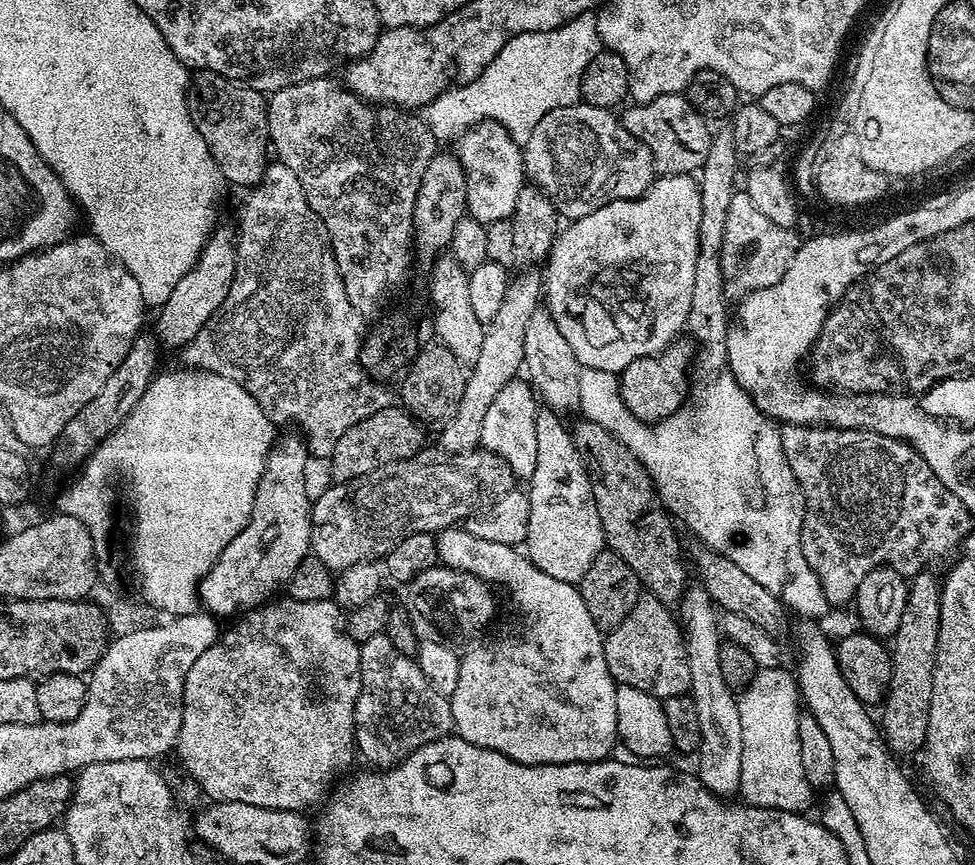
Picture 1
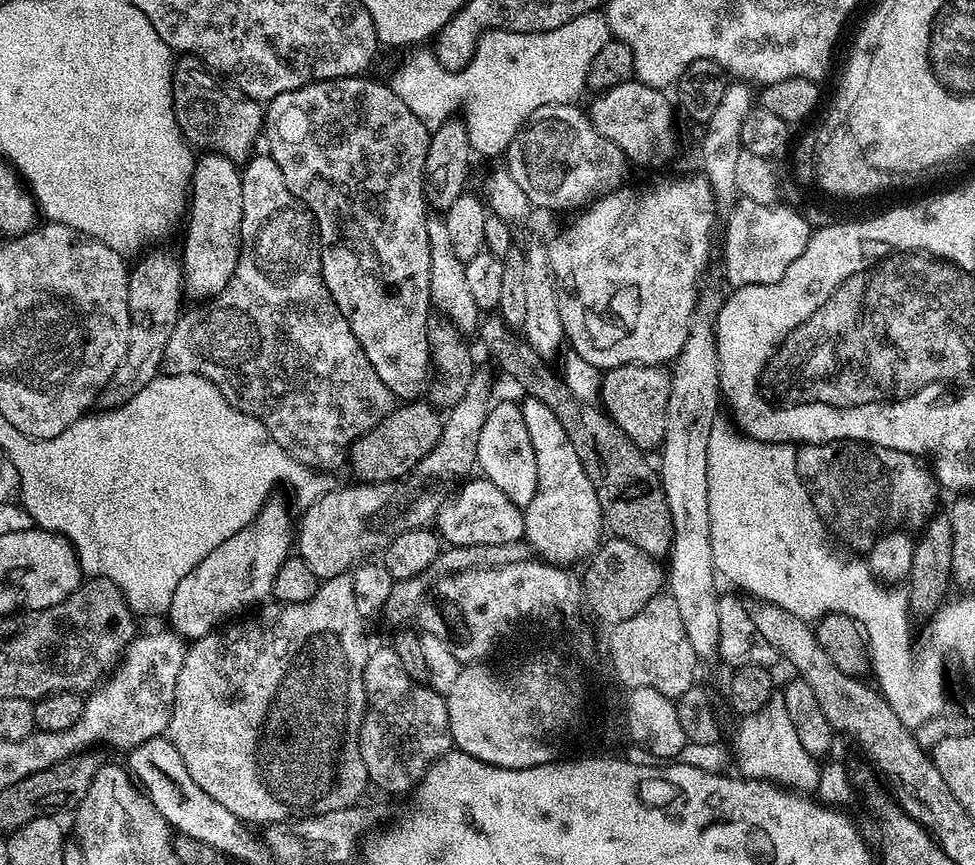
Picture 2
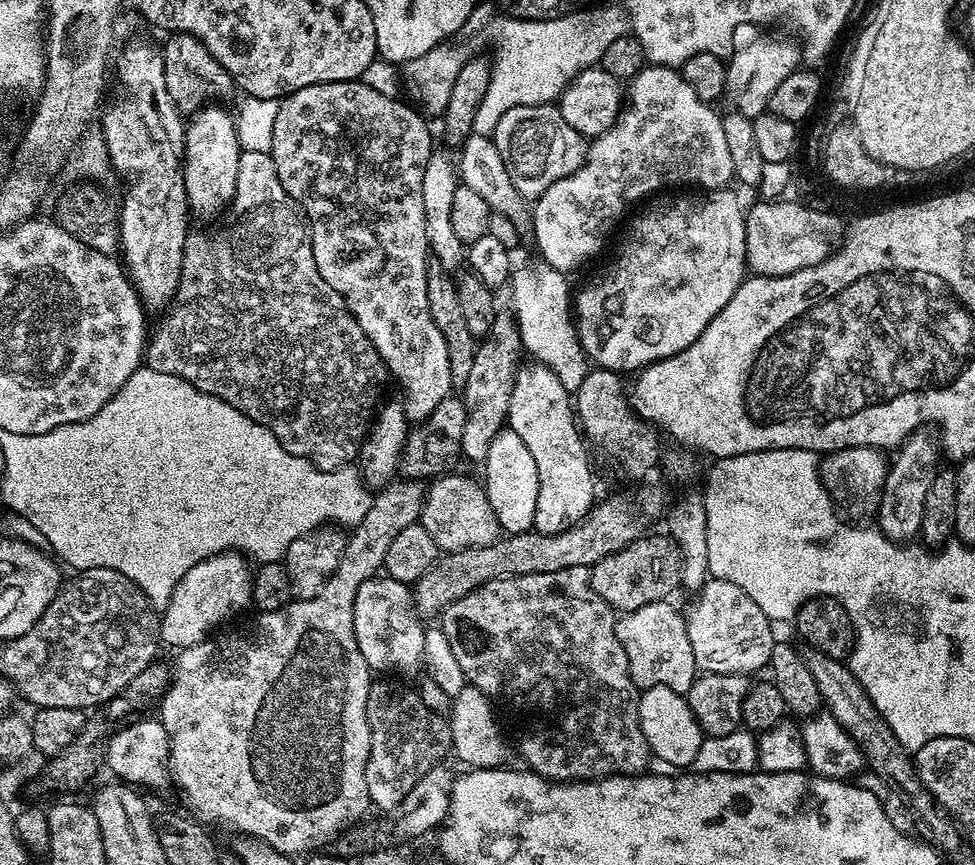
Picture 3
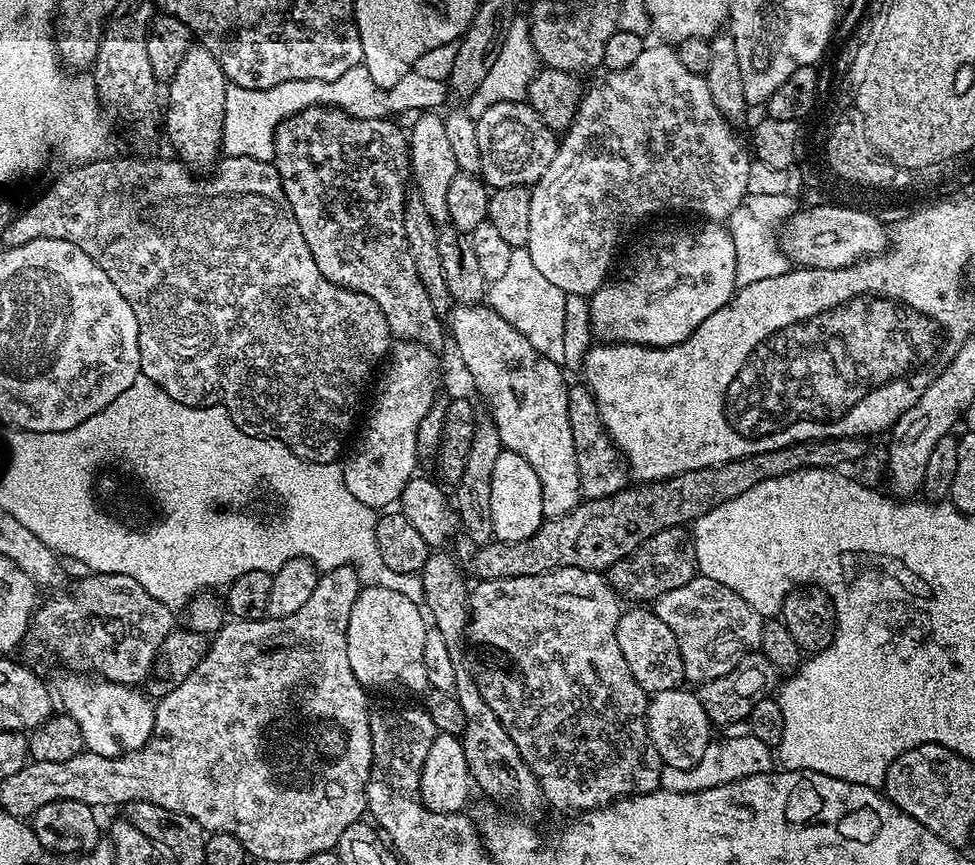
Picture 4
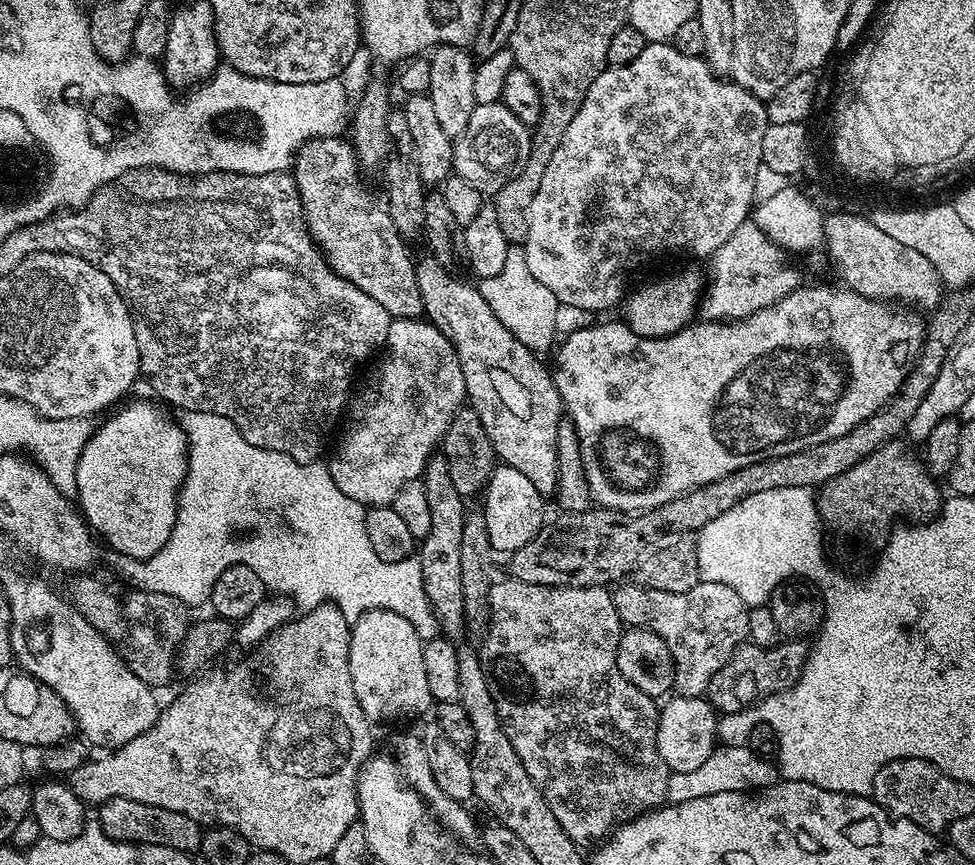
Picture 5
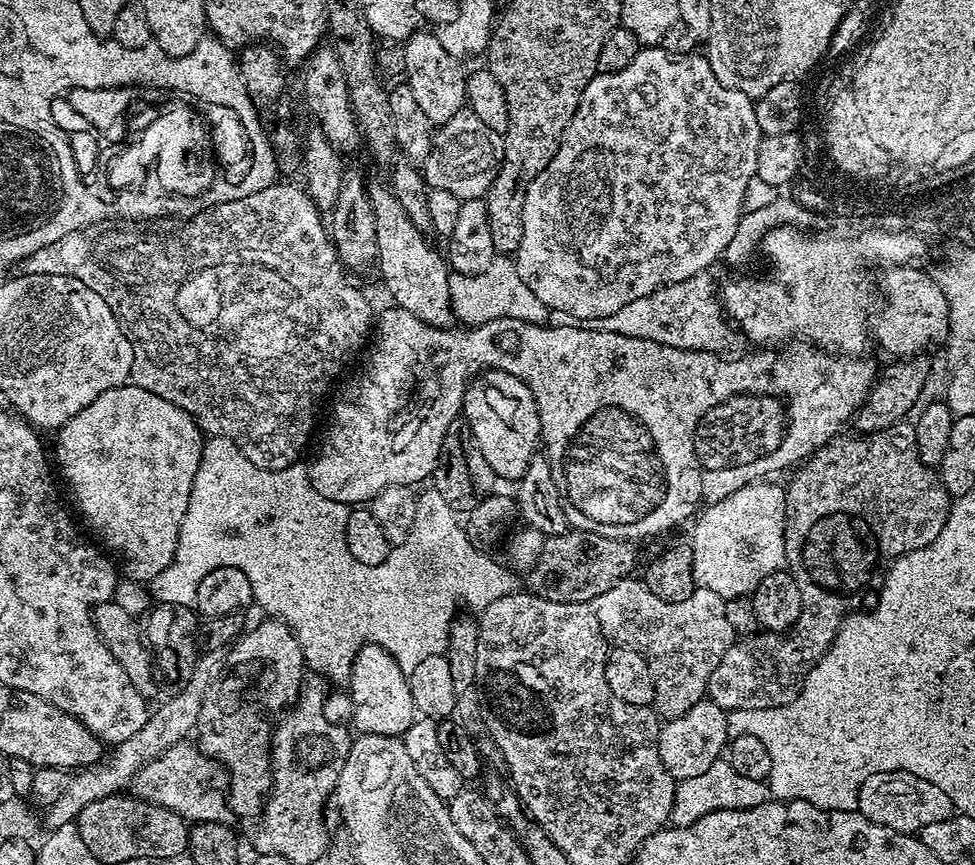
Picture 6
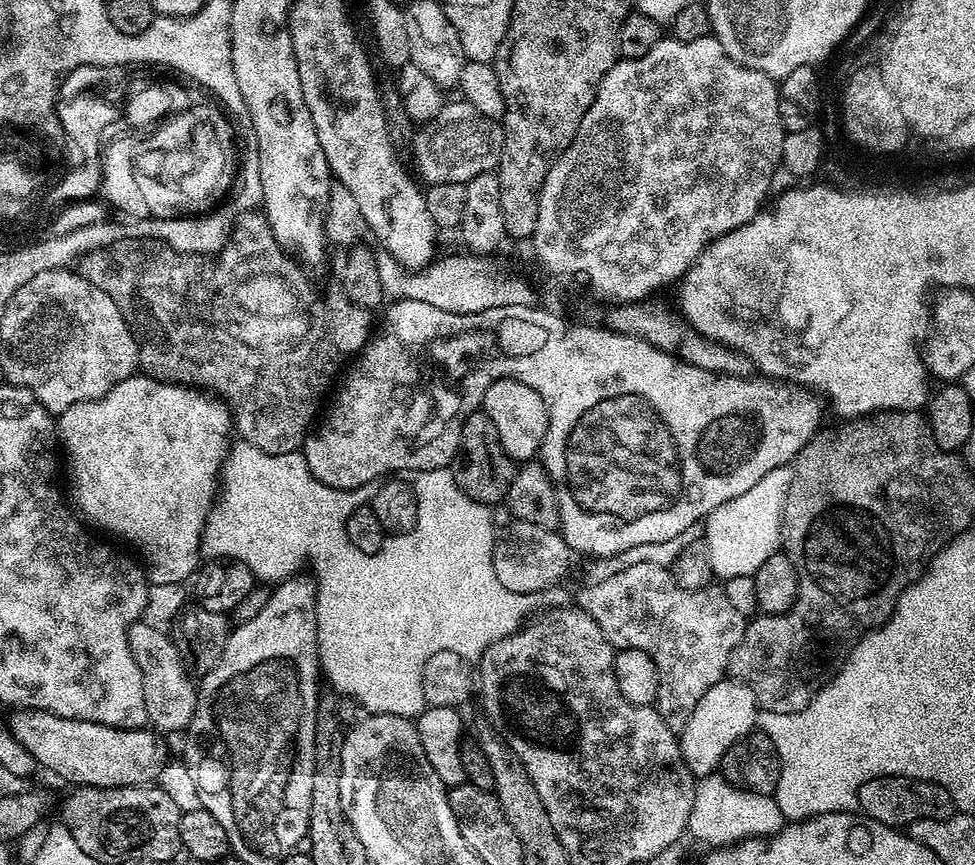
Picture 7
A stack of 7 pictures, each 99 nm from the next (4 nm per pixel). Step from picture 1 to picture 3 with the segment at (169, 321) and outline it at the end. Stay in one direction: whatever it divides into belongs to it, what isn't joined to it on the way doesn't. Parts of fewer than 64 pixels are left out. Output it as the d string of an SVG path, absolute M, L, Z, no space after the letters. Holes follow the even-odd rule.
M208 107L191 113L184 129L184 185L193 217L221 215L231 205L242 151L233 113Z

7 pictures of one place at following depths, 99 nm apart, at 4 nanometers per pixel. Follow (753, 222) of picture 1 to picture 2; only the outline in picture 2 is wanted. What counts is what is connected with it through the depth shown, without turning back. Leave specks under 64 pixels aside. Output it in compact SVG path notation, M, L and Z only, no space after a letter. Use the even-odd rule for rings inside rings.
M737 199L727 213L728 229L724 232L724 276L733 289L773 284L790 270L790 262L806 250L814 238L813 225L808 225L808 216L801 214L796 222L790 222L790 206L786 206L786 218L778 214L778 206Z

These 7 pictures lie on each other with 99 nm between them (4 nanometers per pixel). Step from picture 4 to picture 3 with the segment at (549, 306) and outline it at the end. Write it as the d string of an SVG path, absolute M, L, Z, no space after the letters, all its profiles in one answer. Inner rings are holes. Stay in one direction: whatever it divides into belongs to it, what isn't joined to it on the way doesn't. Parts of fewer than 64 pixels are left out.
M537 263L537 268L517 267L510 277L510 289L512 288L512 303L510 308L515 313L517 325L520 328L523 351L533 361L545 364L554 374L558 374L558 382L566 386L568 393L575 393L576 388L586 378L590 370L590 361L584 355L584 347L580 345L580 337L576 335L574 323L574 308L570 303L570 292L568 296L568 284L565 273L549 267L546 263Z

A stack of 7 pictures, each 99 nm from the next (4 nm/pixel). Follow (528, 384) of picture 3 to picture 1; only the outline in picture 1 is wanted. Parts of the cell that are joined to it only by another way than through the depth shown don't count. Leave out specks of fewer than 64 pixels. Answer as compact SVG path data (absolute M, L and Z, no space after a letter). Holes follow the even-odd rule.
M541 407L536 414L538 462L534 462L534 474L526 488L530 502L526 555L538 570L550 574L550 578L579 585L594 558L605 551L606 541L588 472L572 440L569 425L560 420L563 419L550 408Z

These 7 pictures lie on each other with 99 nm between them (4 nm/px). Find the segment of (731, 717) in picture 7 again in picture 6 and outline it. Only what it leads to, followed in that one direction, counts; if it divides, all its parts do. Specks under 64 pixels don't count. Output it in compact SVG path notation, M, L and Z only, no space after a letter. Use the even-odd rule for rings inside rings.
M705 698L694 706L690 706L690 710L686 710L686 714L671 717L661 727L660 753L662 754L662 762L677 781L704 774L716 760L725 755L730 744L728 718L729 713L725 709L720 708L711 698Z

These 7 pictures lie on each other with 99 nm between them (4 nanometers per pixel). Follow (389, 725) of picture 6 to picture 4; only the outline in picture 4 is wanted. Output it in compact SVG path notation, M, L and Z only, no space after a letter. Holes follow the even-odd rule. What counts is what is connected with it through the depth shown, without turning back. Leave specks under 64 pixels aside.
M365 585L350 610L347 654L355 677L365 688L400 688L423 693L429 689L422 653L428 622L421 605L389 587Z

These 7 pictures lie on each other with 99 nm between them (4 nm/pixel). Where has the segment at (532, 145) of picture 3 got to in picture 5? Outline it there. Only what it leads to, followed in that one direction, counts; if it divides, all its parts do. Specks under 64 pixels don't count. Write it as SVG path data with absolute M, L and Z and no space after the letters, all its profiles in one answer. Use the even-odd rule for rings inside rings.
M477 104L474 114L470 114L470 126L466 126L461 136L455 137L452 145L452 170L455 175L466 178L466 182L470 182L470 186L474 186L479 192L495 194L502 190L506 182L510 182L510 178L520 173L522 166L526 166L531 149L532 133L529 125L523 124L505 104Z

